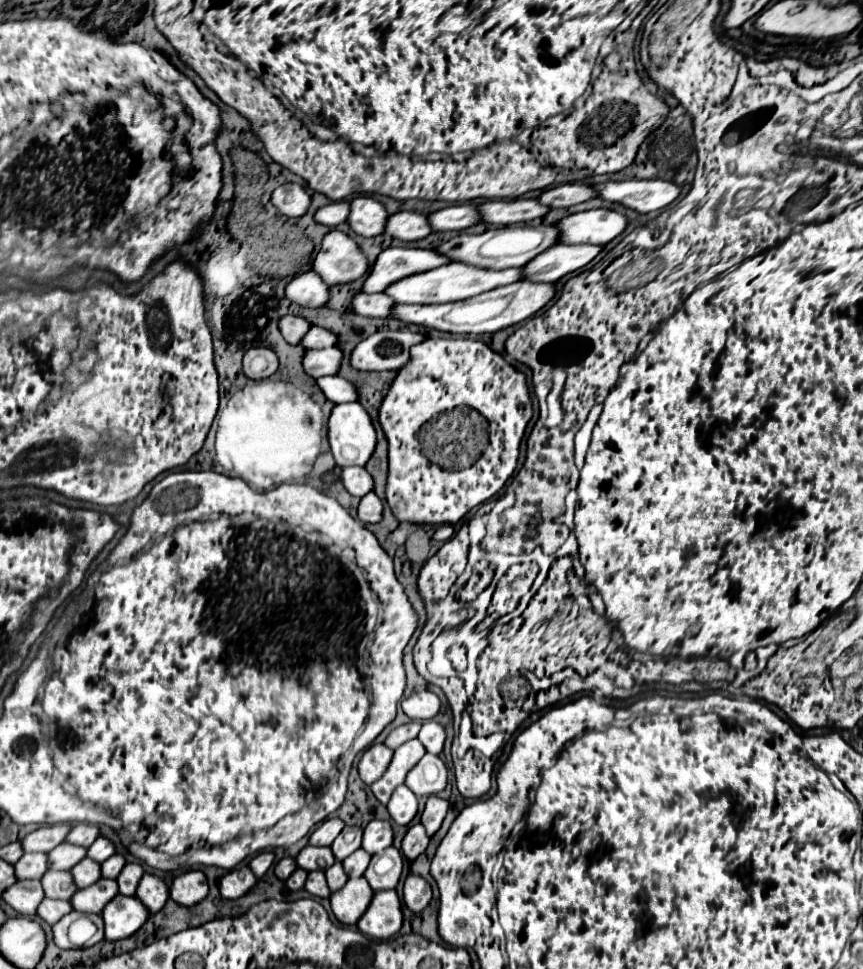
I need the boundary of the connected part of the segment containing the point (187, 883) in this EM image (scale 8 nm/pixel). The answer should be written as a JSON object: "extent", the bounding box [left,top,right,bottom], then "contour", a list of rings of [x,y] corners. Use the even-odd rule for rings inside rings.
{"extent":[170,871,208,907],"contour":[[[186,871],[178,875],[170,887],[170,897],[184,907],[200,903],[208,895],[208,881],[202,871]]]}

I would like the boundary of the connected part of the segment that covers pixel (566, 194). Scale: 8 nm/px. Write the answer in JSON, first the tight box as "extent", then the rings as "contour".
{"extent":[536,183,594,209],"contour":[[[566,183],[566,185],[556,185],[556,187],[542,191],[536,197],[536,201],[554,209],[554,207],[578,205],[578,203],[592,199],[592,197],[594,197],[594,191],[586,183],[582,183],[582,185],[580,183]]]}

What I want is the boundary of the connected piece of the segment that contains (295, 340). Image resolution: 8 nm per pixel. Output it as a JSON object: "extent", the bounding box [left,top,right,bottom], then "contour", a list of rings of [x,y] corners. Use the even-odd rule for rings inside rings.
{"extent":[278,315,310,345],"contour":[[[284,315],[278,319],[278,329],[282,333],[282,337],[292,343],[292,345],[298,345],[300,339],[306,335],[306,331],[310,329],[310,323],[302,317],[296,317],[296,315]]]}

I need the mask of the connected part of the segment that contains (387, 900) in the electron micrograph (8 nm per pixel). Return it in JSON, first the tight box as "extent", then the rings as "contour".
{"extent":[356,891,402,939],"contour":[[[396,891],[374,893],[366,913],[356,923],[358,931],[374,939],[390,939],[402,927],[402,909]]]}

